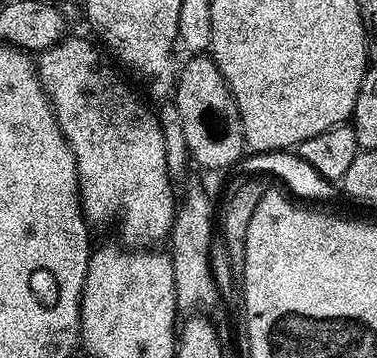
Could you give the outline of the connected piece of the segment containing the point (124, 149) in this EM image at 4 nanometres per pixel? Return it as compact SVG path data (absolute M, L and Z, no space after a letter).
M62 38L51 48L40 51L35 65L41 87L53 104L53 115L57 117L59 128L77 158L77 183L86 222L97 227L118 218L121 221L120 241L125 244L157 244L153 242L160 238L168 239L175 217L175 182L168 172L163 132L156 113L152 109L149 111L121 83L120 76L101 59L100 52L85 38Z

